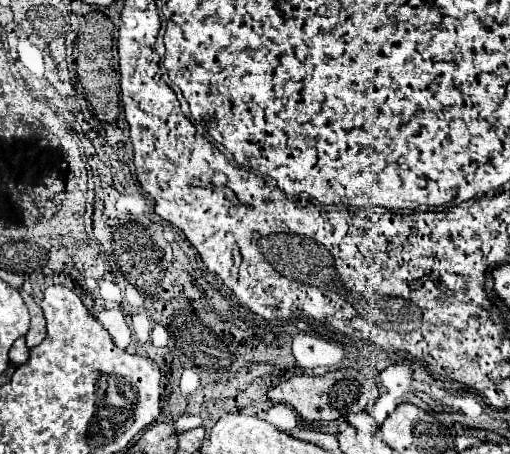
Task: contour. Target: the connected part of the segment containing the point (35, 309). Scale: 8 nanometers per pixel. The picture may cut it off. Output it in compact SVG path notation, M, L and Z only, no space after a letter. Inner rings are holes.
M22 291L22 299L24 299L24 303L26 303L28 311L30 311L30 329L26 333L26 343L28 343L28 347L34 347L44 339L46 321L44 321L42 309L34 303L34 299L26 291Z

